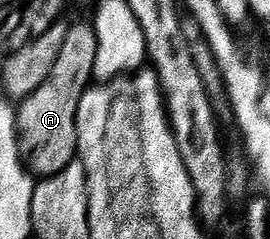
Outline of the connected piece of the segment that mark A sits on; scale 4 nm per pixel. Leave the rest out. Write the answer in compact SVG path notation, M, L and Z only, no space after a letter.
M87 22L76 23L64 31L62 49L44 85L19 104L16 130L20 140L20 157L33 176L57 175L77 158L78 129L76 114L84 92L93 82L94 61L98 53L95 29Z

